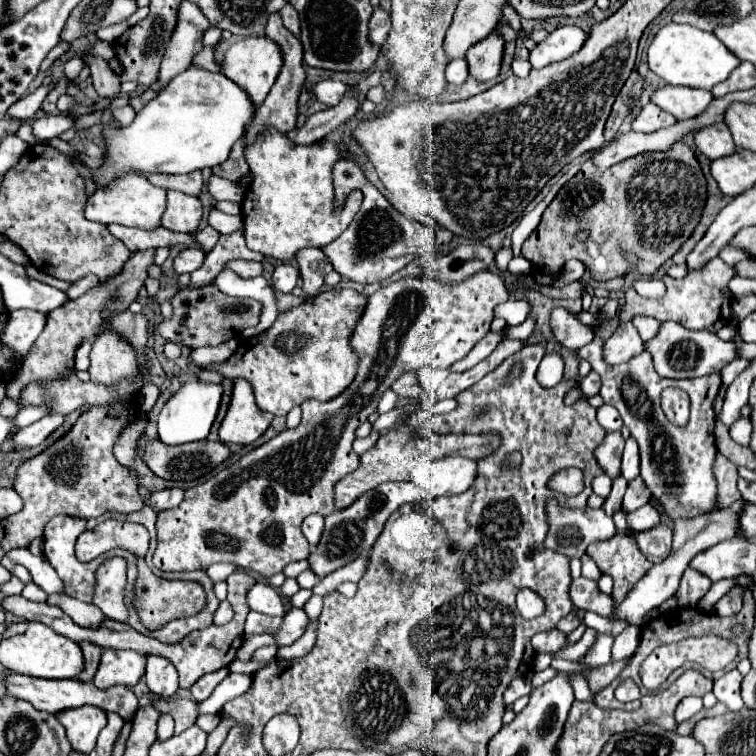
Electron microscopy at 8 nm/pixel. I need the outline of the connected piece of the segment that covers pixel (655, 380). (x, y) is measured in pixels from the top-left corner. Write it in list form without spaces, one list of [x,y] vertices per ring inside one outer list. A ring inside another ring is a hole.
[[[595,336],[595,340],[583,348],[579,348],[579,356],[589,360],[593,370],[601,376],[603,386],[601,386],[601,398],[605,400],[605,404],[611,404],[619,410],[625,426],[631,430],[631,436],[637,440],[639,444],[639,452],[641,452],[641,478],[645,480],[647,488],[651,490],[651,498],[655,500],[657,506],[661,506],[663,516],[669,518],[669,522],[675,520],[691,520],[703,514],[711,514],[717,510],[717,478],[713,472],[713,464],[715,464],[715,438],[713,438],[713,426],[715,426],[715,412],[713,412],[713,400],[719,392],[719,374],[707,374],[701,378],[689,378],[689,380],[669,380],[669,378],[661,378],[651,362],[651,354],[649,352],[641,352],[639,356],[631,358],[625,364],[617,364],[617,366],[609,366],[605,364],[603,356],[603,340],[599,336]],[[667,386],[677,386],[681,390],[685,390],[691,398],[691,416],[689,422],[685,426],[677,426],[671,424],[665,416],[665,412],[661,410],[661,392]]]

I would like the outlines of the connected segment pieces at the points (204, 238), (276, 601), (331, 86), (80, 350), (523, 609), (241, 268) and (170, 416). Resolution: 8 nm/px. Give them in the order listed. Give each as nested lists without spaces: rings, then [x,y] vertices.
[[[207,226],[207,228],[203,228],[203,230],[197,230],[197,232],[193,234],[193,238],[203,246],[201,250],[205,252],[205,250],[211,250],[211,248],[215,246],[215,242],[217,242],[217,238],[219,238],[219,232],[217,232],[213,226]]]
[[[257,582],[247,592],[247,604],[251,610],[269,614],[269,616],[283,616],[285,610],[281,606],[281,596],[275,588],[271,588],[265,582]]]
[[[323,80],[315,86],[315,96],[319,102],[327,106],[335,106],[341,102],[341,98],[349,92],[349,86],[339,80]]]
[[[83,340],[79,346],[77,346],[77,352],[75,352],[75,368],[77,370],[87,370],[89,368],[89,342]]]
[[[521,588],[517,592],[517,608],[519,608],[519,614],[527,620],[533,620],[537,616],[541,616],[545,612],[545,602],[539,594],[535,594],[535,590],[529,590],[529,588]]]
[[[231,260],[225,264],[227,270],[233,270],[241,278],[257,278],[263,274],[263,264],[261,262],[249,262],[249,260]]]
[[[199,380],[185,384],[177,394],[173,394],[169,398],[169,402],[163,406],[163,410],[159,414],[159,420],[157,420],[159,440],[163,444],[169,444],[169,446],[205,440],[209,430],[211,430],[211,424],[217,416],[221,392],[223,390],[221,390],[219,384],[205,384],[205,382],[199,382]]]

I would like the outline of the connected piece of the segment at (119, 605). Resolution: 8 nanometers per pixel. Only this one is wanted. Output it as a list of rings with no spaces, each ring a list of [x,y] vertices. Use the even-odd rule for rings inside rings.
[[[109,558],[97,568],[97,586],[93,604],[101,612],[117,622],[129,618],[129,604],[125,602],[125,584],[127,584],[127,560]]]

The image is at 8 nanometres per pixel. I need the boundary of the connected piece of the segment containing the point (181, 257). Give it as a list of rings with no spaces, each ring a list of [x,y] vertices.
[[[185,248],[177,254],[177,258],[173,260],[173,268],[177,274],[183,272],[193,272],[195,268],[199,268],[199,264],[203,264],[203,252],[199,248]]]

